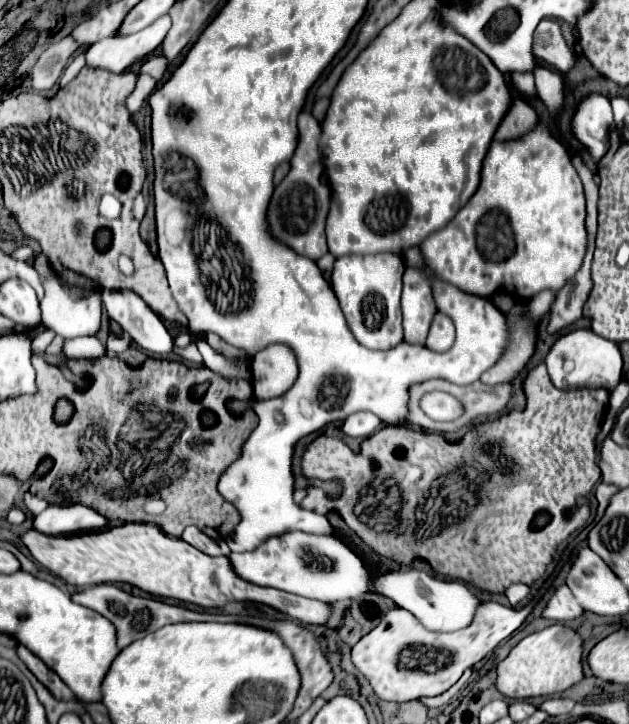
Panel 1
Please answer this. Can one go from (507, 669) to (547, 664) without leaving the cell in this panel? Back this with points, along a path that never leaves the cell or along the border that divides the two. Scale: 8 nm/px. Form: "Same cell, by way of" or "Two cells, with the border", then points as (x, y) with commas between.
Same cell, by way of (527, 669)

